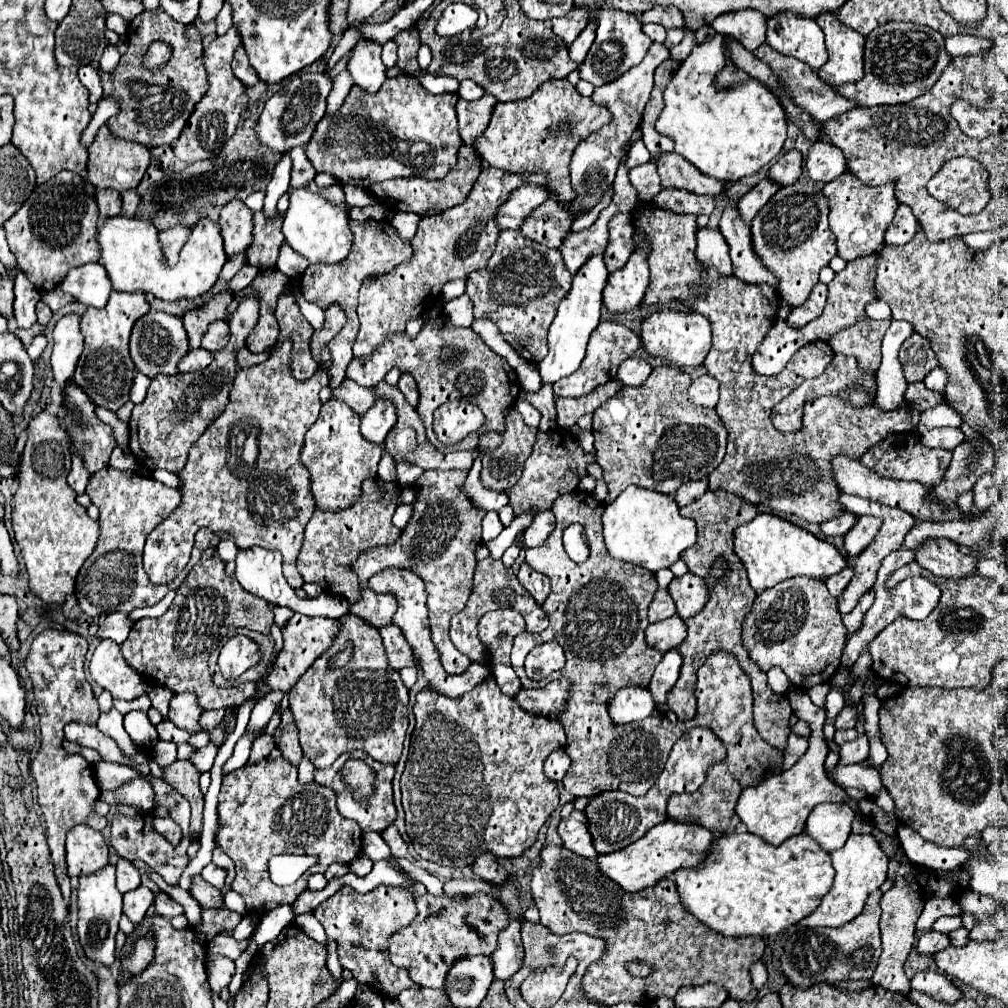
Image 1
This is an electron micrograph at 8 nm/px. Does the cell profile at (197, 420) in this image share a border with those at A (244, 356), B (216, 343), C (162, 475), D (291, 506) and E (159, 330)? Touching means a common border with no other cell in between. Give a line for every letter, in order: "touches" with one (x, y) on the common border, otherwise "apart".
A: touches (235, 357)
B: touches (228, 340)
C: touches (164, 469)
D: touches (209, 423)
E: touches (164, 375)

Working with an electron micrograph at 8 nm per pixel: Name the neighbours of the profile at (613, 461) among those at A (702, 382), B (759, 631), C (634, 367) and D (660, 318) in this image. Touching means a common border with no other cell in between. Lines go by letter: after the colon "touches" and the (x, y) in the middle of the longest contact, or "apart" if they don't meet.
A: touches (695, 403)
B: apart
C: touches (641, 383)
D: touches (677, 365)

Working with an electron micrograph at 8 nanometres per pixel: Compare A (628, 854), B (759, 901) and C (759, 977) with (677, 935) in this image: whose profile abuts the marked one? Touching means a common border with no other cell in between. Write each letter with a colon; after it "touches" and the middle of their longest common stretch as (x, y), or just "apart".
A: touches (622, 887)
B: touches (702, 921)
C: touches (750, 974)

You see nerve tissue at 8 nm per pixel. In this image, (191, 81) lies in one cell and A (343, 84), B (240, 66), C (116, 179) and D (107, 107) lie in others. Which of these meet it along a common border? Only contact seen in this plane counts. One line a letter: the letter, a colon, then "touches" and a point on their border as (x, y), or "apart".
A: apart
B: apart
C: touches (126, 139)
D: touches (118, 103)

